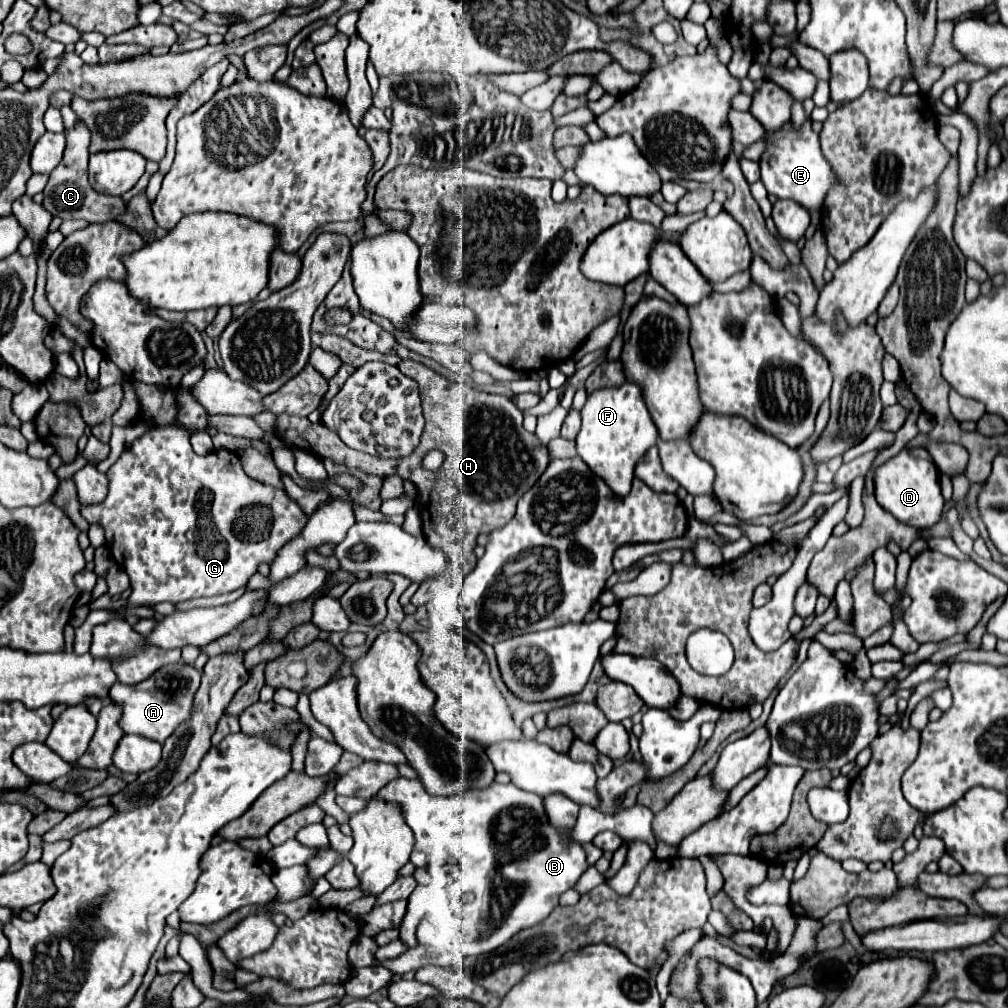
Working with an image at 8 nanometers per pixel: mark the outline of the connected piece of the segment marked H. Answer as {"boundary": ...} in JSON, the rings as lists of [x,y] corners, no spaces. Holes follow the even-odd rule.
{"boundary":[[[401,361],[397,367],[401,369],[403,375],[413,377],[419,383],[423,413],[425,413],[425,421],[427,421],[421,445],[409,457],[379,459],[379,457],[359,453],[355,449],[345,447],[341,443],[341,439],[329,427],[325,427],[323,423],[315,425],[305,417],[279,415],[275,431],[291,449],[299,447],[299,449],[315,453],[317,457],[331,457],[339,463],[345,463],[349,467],[361,467],[365,473],[373,473],[373,475],[379,475],[379,477],[381,475],[387,477],[387,475],[397,471],[399,477],[403,477],[405,481],[411,481],[417,487],[415,507],[417,507],[421,521],[423,521],[425,539],[429,541],[429,545],[445,549],[445,553],[449,553],[453,559],[459,557],[459,561],[463,563],[465,575],[467,575],[475,569],[475,563],[477,563],[477,557],[473,553],[473,549],[477,545],[477,535],[491,533],[493,529],[501,529],[503,525],[507,525],[513,519],[515,505],[517,505],[519,497],[525,491],[529,491],[537,483],[537,479],[545,473],[547,465],[551,463],[551,455],[549,455],[547,447],[537,439],[535,433],[529,433],[529,431],[523,429],[523,413],[509,397],[491,395],[491,393],[479,391],[475,387],[469,387],[465,383],[449,381],[449,379],[441,377],[439,373],[435,373],[433,369],[429,369],[429,367],[425,367],[423,363],[417,363],[417,361]],[[431,449],[437,449],[445,455],[445,461],[437,471],[427,471],[427,469],[421,467],[421,459]]]}

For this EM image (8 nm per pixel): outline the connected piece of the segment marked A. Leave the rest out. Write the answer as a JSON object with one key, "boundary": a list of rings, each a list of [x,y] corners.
{"boundary":[[[169,665],[169,669],[159,669],[153,677],[145,679],[141,685],[123,685],[115,683],[109,689],[109,701],[119,703],[123,707],[123,715],[119,719],[119,727],[125,733],[135,733],[147,737],[157,743],[165,743],[165,739],[173,733],[173,729],[189,719],[195,691],[199,689],[201,673],[195,671],[191,665]]]}

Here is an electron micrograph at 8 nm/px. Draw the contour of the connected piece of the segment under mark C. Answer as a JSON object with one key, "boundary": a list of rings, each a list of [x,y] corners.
{"boundary":[[[77,121],[73,129],[65,131],[67,147],[65,147],[65,157],[57,169],[49,175],[49,183],[45,187],[45,201],[43,205],[61,219],[85,219],[89,223],[107,223],[117,219],[125,211],[125,203],[121,197],[111,197],[97,193],[91,189],[87,181],[87,161],[89,161],[89,141],[91,141],[91,131],[83,121]]]}

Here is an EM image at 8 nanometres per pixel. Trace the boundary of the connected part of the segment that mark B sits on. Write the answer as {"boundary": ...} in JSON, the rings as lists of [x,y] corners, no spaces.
{"boundary":[[[399,777],[377,793],[387,803],[401,807],[405,823],[415,835],[415,849],[429,855],[429,871],[437,871],[447,877],[449,903],[457,905],[457,945],[461,955],[481,955],[501,947],[513,933],[537,925],[557,905],[559,895],[571,889],[577,879],[587,871],[589,863],[579,843],[573,843],[567,835],[559,835],[547,821],[541,805],[541,797],[535,793],[517,789],[513,783],[491,783],[487,789],[469,789],[449,797],[429,795],[421,781]]]}

